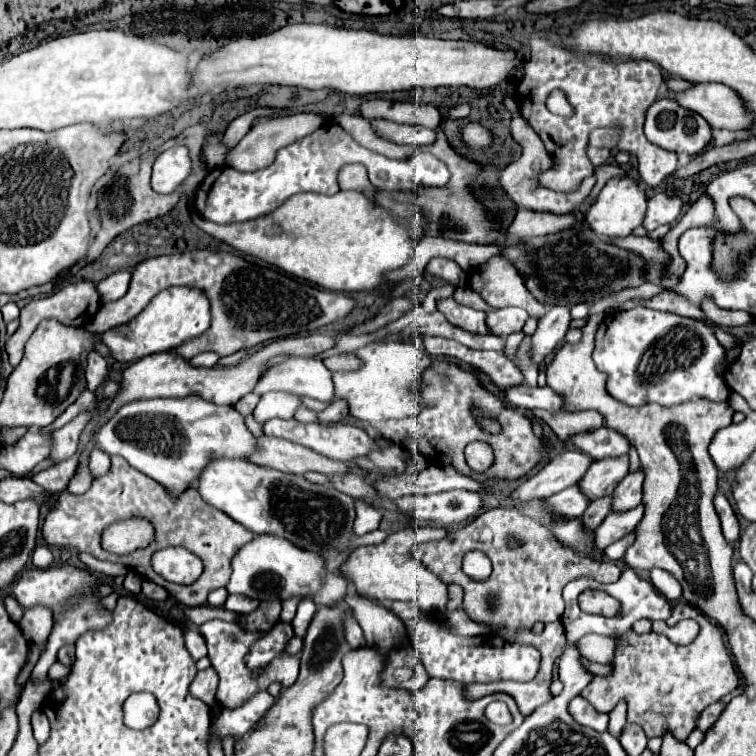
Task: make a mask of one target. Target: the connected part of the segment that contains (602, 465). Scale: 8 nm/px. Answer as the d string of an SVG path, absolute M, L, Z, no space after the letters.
M624 457L594 461L588 467L586 475L578 481L578 489L588 497L588 501L600 499L610 495L618 485L618 479L622 479L626 473L628 473L628 459Z

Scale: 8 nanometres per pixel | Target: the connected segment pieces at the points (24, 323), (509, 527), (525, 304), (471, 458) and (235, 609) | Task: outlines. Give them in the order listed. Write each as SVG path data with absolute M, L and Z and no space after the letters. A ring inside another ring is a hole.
M78 281L78 283L72 283L72 285L64 287L64 289L60 289L58 293L54 293L54 295L50 295L50 297L32 299L28 305L24 305L24 307L20 309L20 327L18 327L18 331L6 341L6 353L8 353L8 357L10 357L12 367L16 367L16 365L20 363L20 359L22 359L22 355L24 355L24 345L26 345L28 337L34 333L34 329L38 327L38 323L40 323L42 319L54 317L54 319L58 319L58 321L64 323L64 325L82 327L82 325L86 325L86 323L90 321L90 317L98 311L98 307L100 307L100 295L98 295L98 291L96 291L96 285L90 283L90 281Z
M492 509L466 523L460 529L448 531L450 539L418 543L412 549L412 555L418 563L430 569L442 583L456 583L464 589L464 611L474 619L490 625L500 625L508 633L518 627L532 629L536 621L558 621L565 609L562 589L568 581L578 577L590 577L598 583L614 583L620 577L620 567L614 561L596 561L590 557L580 557L560 547L560 543L542 527L538 521L522 515L518 509ZM506 539L522 539L518 549L508 549ZM468 549L484 551L492 561L492 573L484 581L476 581L464 575L460 563L462 555ZM488 601L496 601L494 611L490 611Z
M492 257L476 271L472 271L468 285L490 307L516 305L526 309L530 317L540 319L544 315L544 305L540 305L530 295L530 291L526 291L522 275L516 271L516 267L510 261L502 257Z
M480 441L470 443L470 447L466 447L466 461L468 461L468 465L470 465L474 471L484 471L484 469L488 469L488 467L492 465L492 461L494 461L494 455L492 455L490 445L480 443Z
M228 595L224 607L236 615L248 615L258 609L258 605L258 599L246 599L246 595Z

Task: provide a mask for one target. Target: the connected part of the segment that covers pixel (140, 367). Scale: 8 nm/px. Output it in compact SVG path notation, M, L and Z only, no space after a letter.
M312 333L308 337L284 337L278 339L254 353L250 353L246 359L242 359L238 365L232 367L192 367L188 361L184 361L178 355L172 353L154 353L148 357L138 359L136 363L132 363L124 375L122 375L122 387L120 393L112 399L112 403L108 405L106 411L100 409L100 403L96 403L94 393L90 393L88 389L78 397L76 403L72 403L72 407L68 407L58 419L56 419L56 427L44 427L40 433L52 433L58 427L64 427L66 423L70 423L74 417L78 417L80 413L88 411L90 415L90 423L94 423L94 433L120 409L120 405L126 405L130 401L138 401L138 399L154 399L154 397L186 397L190 393L198 393L202 395L206 401L218 403L218 405L234 405L240 397L244 397L246 393L250 393L254 389L254 385L258 383L258 379L264 375L264 371L268 369L268 361L276 355L288 355L288 357L318 357L320 353L328 351L336 347L336 337L324 335L324 333Z

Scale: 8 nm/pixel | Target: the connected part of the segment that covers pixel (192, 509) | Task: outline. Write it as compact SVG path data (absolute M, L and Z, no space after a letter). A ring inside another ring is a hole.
M112 457L112 469L106 475L96 477L92 487L84 495L72 495L68 491L62 491L58 495L54 507L46 516L41 533L50 545L74 547L78 551L92 553L100 561L122 563L128 569L134 569L144 579L150 579L150 581L166 587L170 597L174 597L176 601L180 601L188 607L204 605L210 591L214 591L218 587L226 587L226 581L230 579L232 557L246 543L250 543L250 539L254 539L254 535L246 527L234 523L226 513L222 513L216 507L210 507L206 501L202 501L196 487L190 487L178 499L170 499L166 495L166 489L160 483L156 483L148 475L140 473L138 469L130 467L126 463L126 459L122 459L122 457ZM134 515L140 515L140 517L146 517L148 521L152 521L152 525L156 527L154 543L148 549L134 551L126 557L104 551L100 545L100 533L110 523L114 523L118 519L128 519ZM170 545L186 547L190 553L194 553L202 559L204 573L192 585L176 585L154 573L154 569L150 565L152 553L158 549L170 547Z

